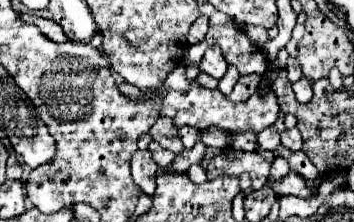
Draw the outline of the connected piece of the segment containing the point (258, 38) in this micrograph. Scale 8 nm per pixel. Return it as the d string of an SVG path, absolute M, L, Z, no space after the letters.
M245 25L243 29L249 35L249 41L253 45L257 45L257 47L263 47L267 43L267 39L269 39L267 37L267 31L263 31L263 27L249 27L249 25Z

